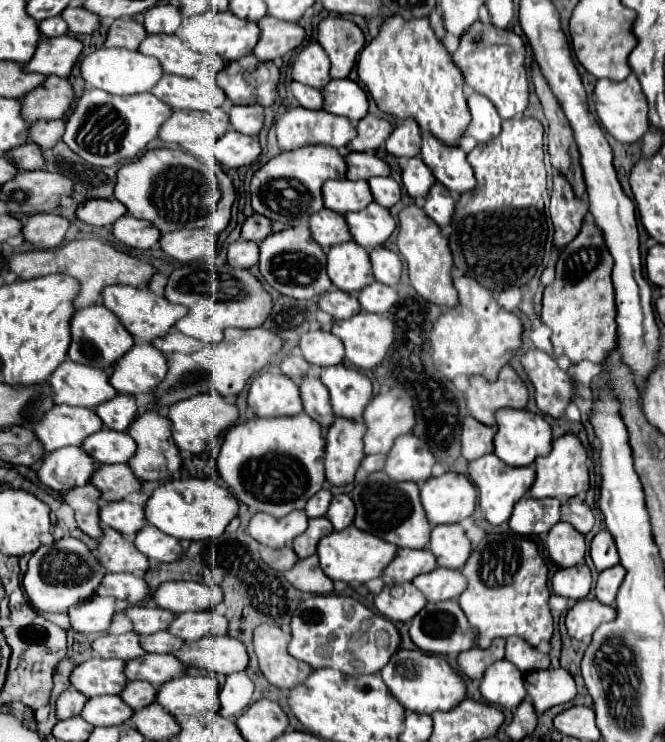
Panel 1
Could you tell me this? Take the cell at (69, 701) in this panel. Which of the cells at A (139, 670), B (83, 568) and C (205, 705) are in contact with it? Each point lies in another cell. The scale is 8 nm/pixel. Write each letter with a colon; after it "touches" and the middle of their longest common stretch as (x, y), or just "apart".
A: apart
B: apart
C: apart

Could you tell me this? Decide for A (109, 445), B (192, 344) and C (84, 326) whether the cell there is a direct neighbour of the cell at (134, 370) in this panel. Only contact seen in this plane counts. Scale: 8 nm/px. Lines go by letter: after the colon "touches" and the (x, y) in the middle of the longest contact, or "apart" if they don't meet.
A: apart
B: touches (159, 350)
C: touches (121, 357)

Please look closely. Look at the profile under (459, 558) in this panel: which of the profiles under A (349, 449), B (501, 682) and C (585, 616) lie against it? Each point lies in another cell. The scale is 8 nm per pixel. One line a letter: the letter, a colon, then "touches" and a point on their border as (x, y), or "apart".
A: apart
B: apart
C: apart

